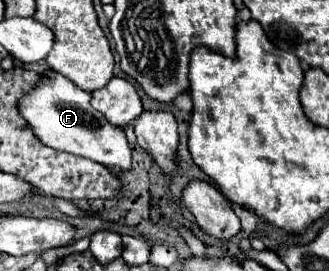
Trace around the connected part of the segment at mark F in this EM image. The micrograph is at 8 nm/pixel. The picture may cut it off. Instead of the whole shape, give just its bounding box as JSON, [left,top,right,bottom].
[19,71,131,173]

